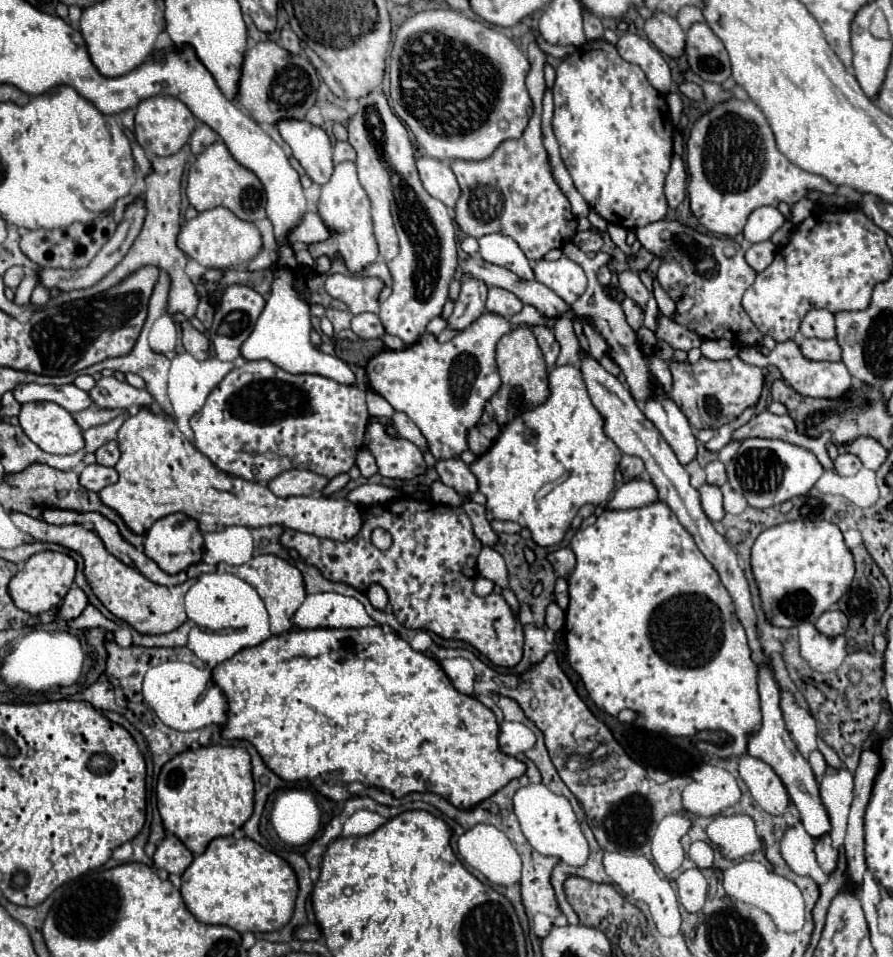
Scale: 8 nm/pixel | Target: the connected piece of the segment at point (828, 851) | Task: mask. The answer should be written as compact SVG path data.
M823 835L823 837L815 839L815 854L819 867L821 867L827 875L837 867L837 855L839 855L839 851L831 847L829 835Z

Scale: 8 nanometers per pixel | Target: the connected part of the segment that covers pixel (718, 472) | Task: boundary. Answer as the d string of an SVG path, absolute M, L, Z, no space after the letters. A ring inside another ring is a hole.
M715 459L715 461L711 461L707 467L705 467L705 471L707 471L707 483L711 483L711 485L723 485L723 483L727 483L727 473L725 473L725 467L723 467L723 463L719 461L719 459Z

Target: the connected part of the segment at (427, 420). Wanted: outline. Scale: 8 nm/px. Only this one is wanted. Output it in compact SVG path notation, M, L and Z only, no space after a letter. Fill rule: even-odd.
M487 311L443 345L425 333L403 351L381 351L365 367L369 389L383 395L393 409L405 411L413 419L435 459L457 457L467 449L467 431L477 425L485 403L501 387L495 345L511 329L511 323L503 315Z

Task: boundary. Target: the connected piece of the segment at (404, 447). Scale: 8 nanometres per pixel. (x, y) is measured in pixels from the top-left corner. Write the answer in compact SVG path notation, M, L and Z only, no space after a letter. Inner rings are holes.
M371 423L367 427L365 447L375 455L383 477L413 479L427 471L423 453L418 447L401 437L389 437L381 423Z

